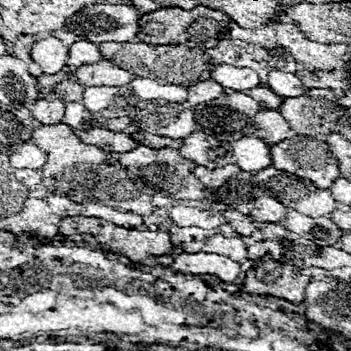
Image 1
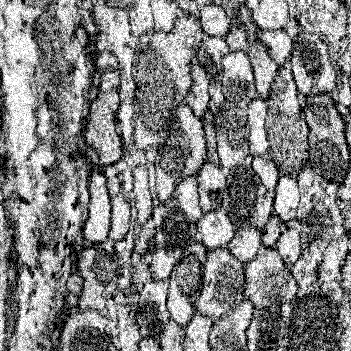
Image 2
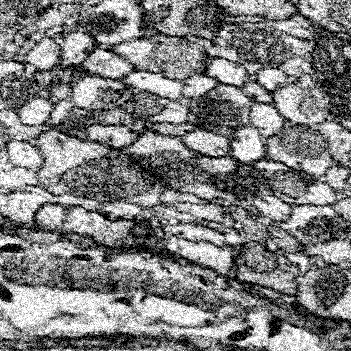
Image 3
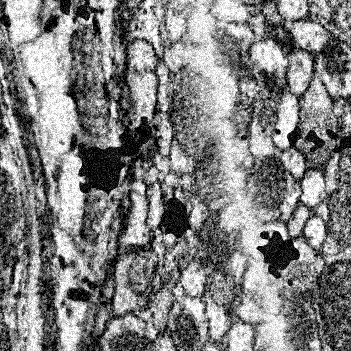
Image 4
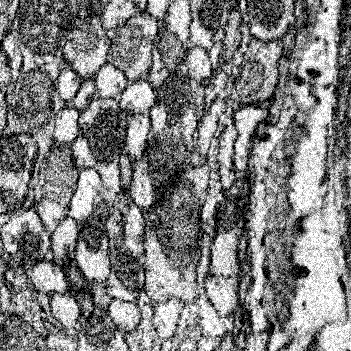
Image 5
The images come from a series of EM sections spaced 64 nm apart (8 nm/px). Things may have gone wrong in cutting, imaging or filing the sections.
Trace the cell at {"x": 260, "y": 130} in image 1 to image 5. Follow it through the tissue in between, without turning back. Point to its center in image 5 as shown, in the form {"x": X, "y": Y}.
{"x": 110, "y": 80}

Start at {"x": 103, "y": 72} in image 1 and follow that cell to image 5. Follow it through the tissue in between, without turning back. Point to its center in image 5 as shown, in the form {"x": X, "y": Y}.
{"x": 63, "y": 246}

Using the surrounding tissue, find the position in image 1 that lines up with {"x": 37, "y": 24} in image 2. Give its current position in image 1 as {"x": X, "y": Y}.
{"x": 17, "y": 284}

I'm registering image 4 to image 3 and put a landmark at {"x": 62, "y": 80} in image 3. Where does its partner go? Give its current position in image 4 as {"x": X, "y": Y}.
{"x": 268, "y": 23}

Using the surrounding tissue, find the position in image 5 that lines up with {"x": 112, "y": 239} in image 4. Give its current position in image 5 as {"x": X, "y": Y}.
{"x": 274, "y": 118}

